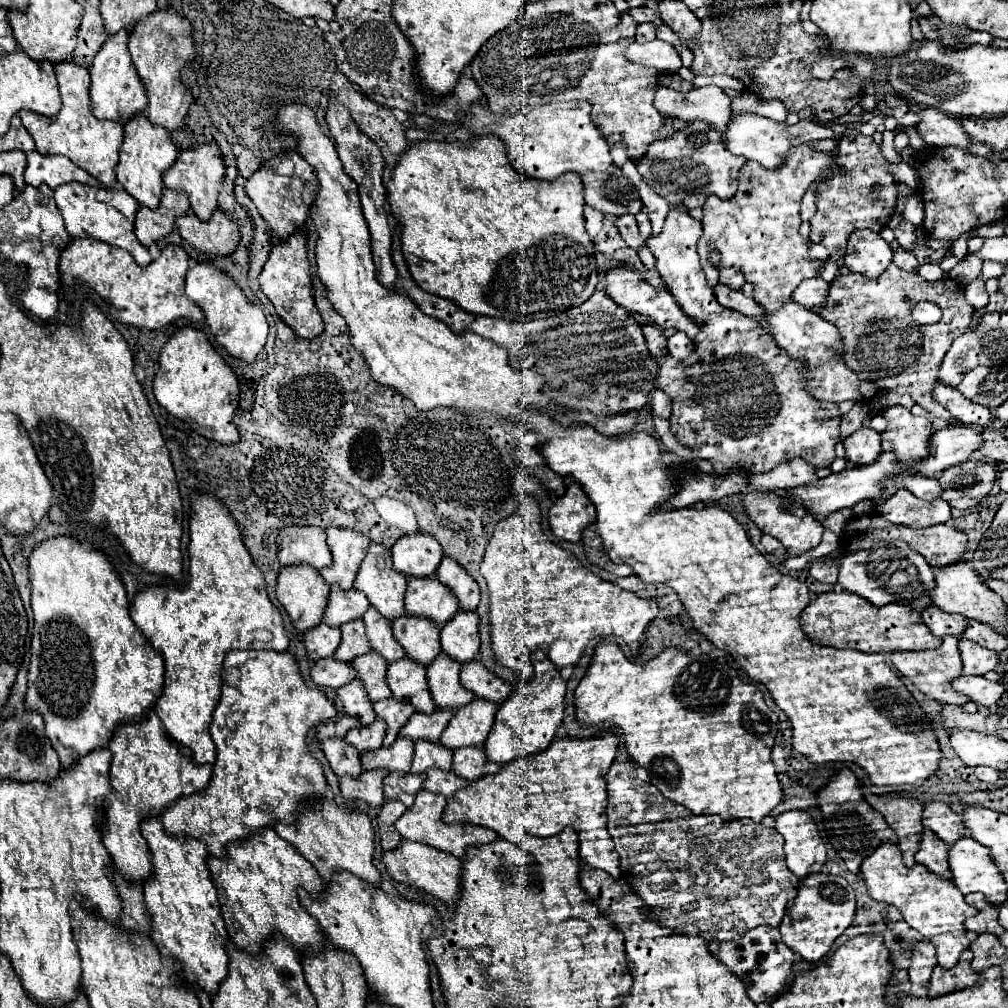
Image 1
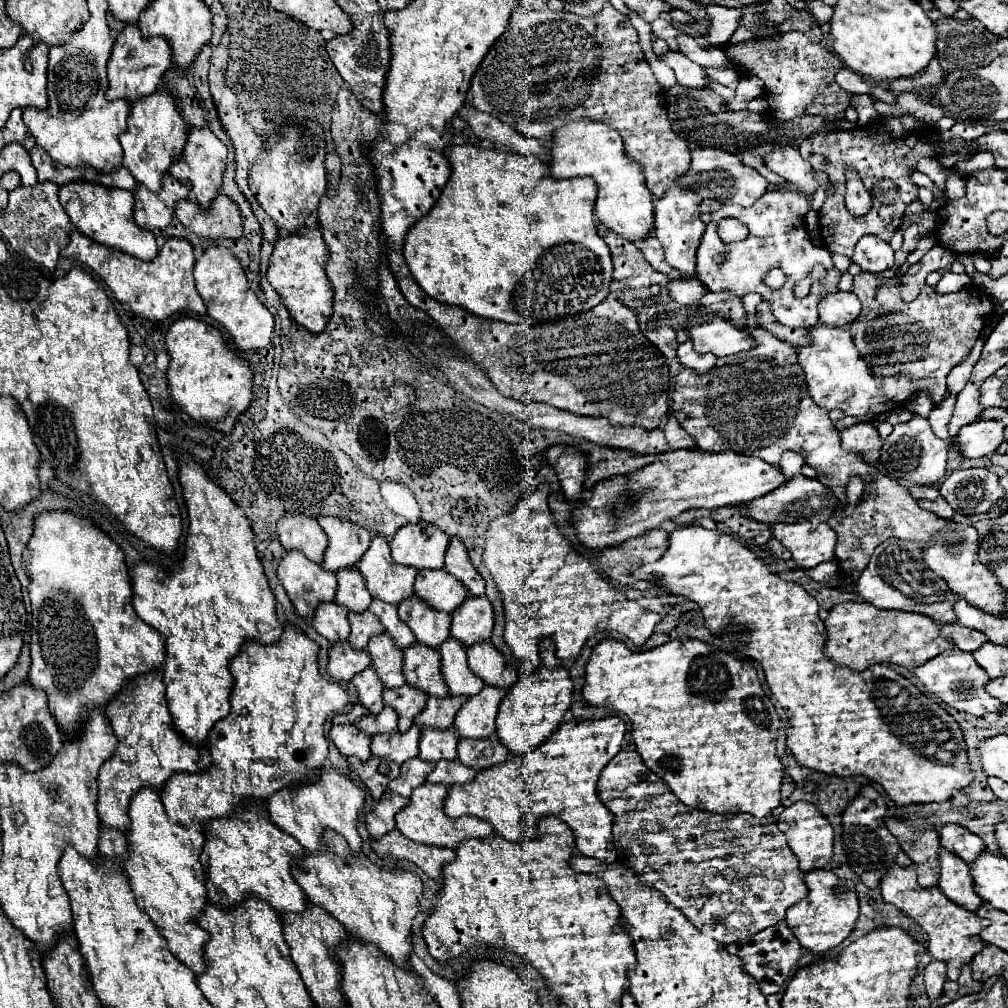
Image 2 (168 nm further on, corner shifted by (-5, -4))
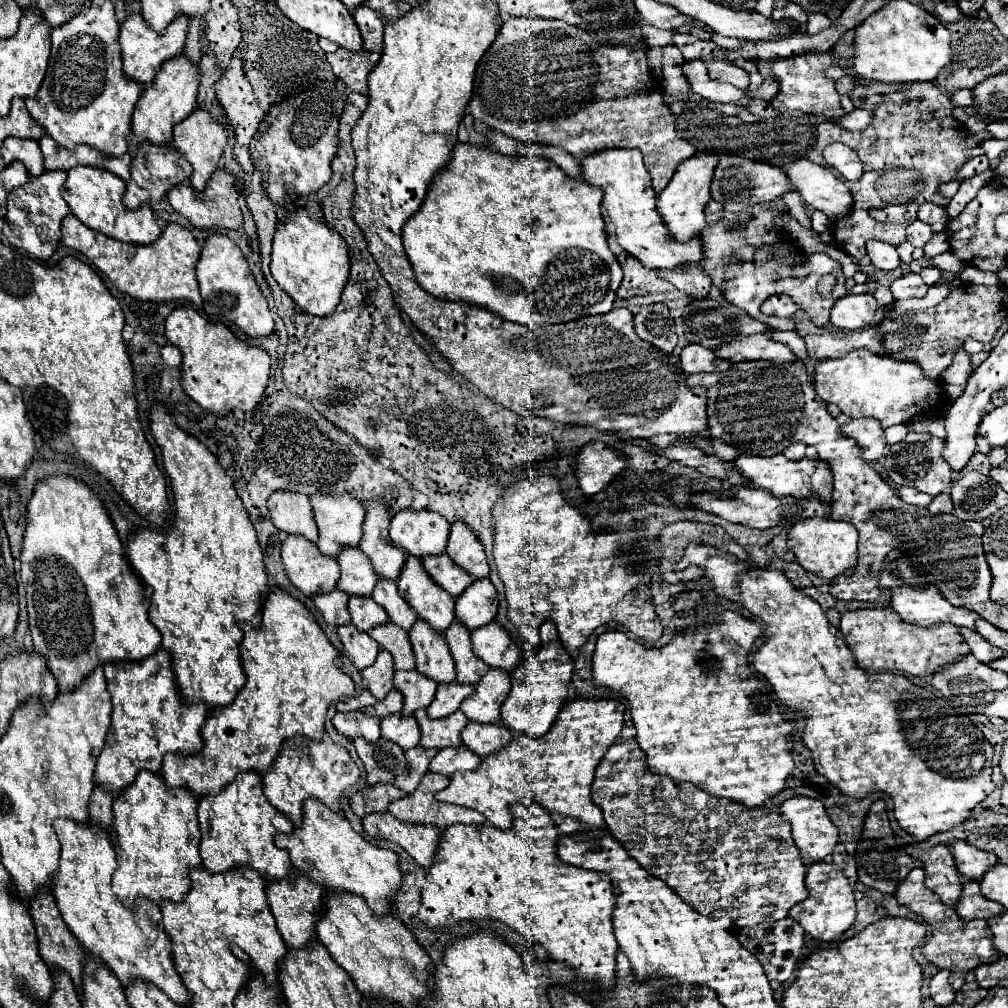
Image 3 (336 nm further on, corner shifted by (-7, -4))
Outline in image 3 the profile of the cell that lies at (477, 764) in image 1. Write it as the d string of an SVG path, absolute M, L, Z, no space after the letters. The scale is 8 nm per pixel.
M467 723L467 727L461 731L463 745L471 749L481 759L497 753L501 747L511 743L511 731L505 729L503 723Z

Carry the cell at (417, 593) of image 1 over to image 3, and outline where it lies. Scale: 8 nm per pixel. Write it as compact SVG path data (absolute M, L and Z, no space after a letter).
M447 553L437 555L437 557L425 557L421 559L425 573L439 585L443 587L451 597L459 597L471 583L473 577L465 573L461 567L457 567Z

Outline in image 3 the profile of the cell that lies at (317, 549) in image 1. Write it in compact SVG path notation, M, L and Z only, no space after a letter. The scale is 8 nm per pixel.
M279 491L269 497L267 507L271 513L271 521L279 531L285 531L289 535L301 535L317 543L317 525L313 523L309 497L301 493Z

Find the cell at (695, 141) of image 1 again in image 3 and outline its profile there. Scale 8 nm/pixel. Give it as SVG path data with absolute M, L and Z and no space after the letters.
M721 155L719 165L715 167L715 173L713 173L713 181L711 181L711 199L723 203L727 211L739 213L757 203L771 203L771 201L779 199L785 191L791 191L791 189L793 187L789 183L785 171L781 171L779 167L761 163L761 161Z

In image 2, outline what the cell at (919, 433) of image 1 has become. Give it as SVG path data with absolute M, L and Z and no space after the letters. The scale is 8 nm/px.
M913 417L909 423L895 425L895 431L883 441L879 465L891 479L903 479L915 485L935 485L947 471L949 443L935 437L925 417Z

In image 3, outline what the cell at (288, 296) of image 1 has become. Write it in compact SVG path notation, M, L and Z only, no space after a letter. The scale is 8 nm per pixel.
M307 209L293 211L273 235L271 275L277 285L309 315L329 315L341 301L349 275L347 243L341 235L321 219L313 219Z

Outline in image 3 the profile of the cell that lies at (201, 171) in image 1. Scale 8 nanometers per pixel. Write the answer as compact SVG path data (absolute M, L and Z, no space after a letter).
M195 109L185 121L177 123L173 127L173 147L187 157L187 161L193 165L193 175L191 175L191 187L197 193L203 193L209 177L221 167L221 157L223 149L227 145L227 133L225 129L207 113L201 109Z

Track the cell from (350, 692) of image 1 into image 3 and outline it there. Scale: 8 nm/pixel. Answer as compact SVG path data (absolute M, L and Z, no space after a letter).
M379 651L375 663L361 671L361 677L367 683L367 689L377 701L383 701L387 693L393 689L393 675L395 675L393 659L387 651Z

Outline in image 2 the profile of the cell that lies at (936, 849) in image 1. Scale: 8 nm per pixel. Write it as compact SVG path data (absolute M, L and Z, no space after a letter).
M943 847L939 851L939 863L941 863L939 889L943 891L943 895L953 903L965 907L967 911L977 911L977 907L983 905L983 899L979 899L973 891L969 865L963 863L963 859L959 859L957 855L951 855Z

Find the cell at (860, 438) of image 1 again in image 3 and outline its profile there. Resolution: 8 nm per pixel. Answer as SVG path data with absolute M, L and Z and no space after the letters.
M851 419L847 425L841 427L843 435L857 441L857 445L863 449L863 459L877 461L887 453L887 443L883 435L883 427L877 423L877 419Z

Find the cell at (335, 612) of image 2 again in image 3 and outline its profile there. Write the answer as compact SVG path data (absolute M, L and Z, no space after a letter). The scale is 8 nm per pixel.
M335 589L331 593L317 595L315 607L321 611L327 625L335 625L335 627L349 625L351 619L349 619L349 613L347 613L347 599L349 599L349 595Z

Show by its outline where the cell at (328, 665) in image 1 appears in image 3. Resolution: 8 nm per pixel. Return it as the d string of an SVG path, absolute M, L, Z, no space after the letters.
M343 625L337 629L339 639L343 643L343 647L349 653L349 661L355 669L363 671L365 667L369 667L379 653L379 645L363 631L359 631L353 625Z

